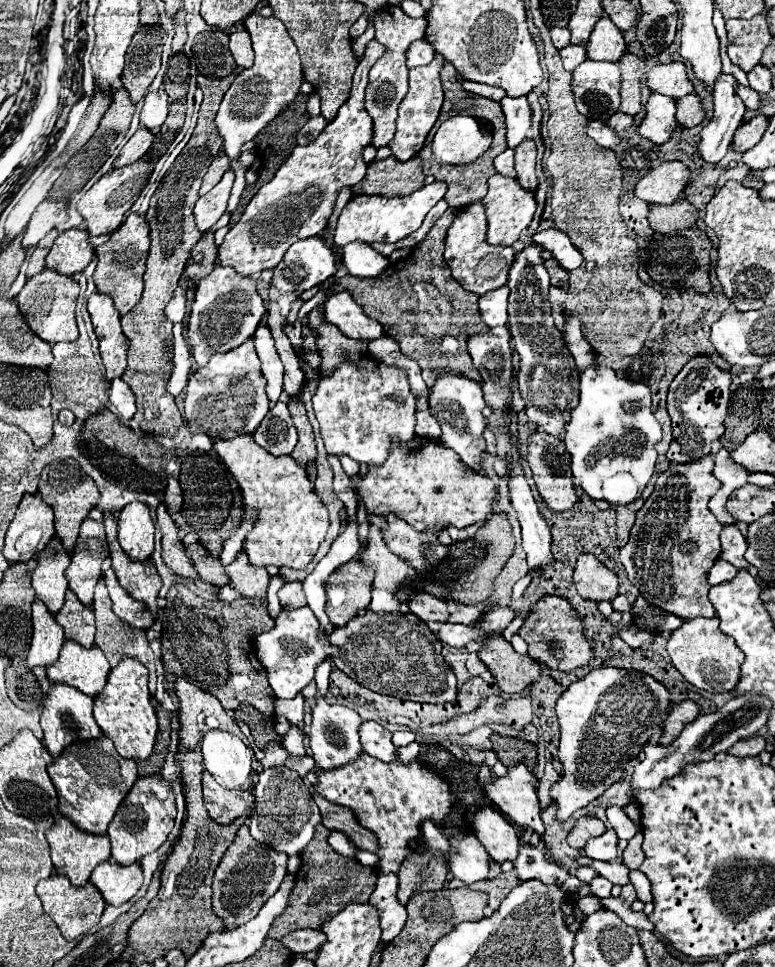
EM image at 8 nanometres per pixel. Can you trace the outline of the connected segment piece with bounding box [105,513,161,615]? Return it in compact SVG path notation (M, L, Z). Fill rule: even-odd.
M105 513L105 531L107 531L107 543L111 551L113 571L117 573L117 579L121 587L131 595L141 599L151 613L157 613L157 595L161 589L161 577L151 561L133 561L125 557L125 551L121 549L117 541L117 517L115 513Z

